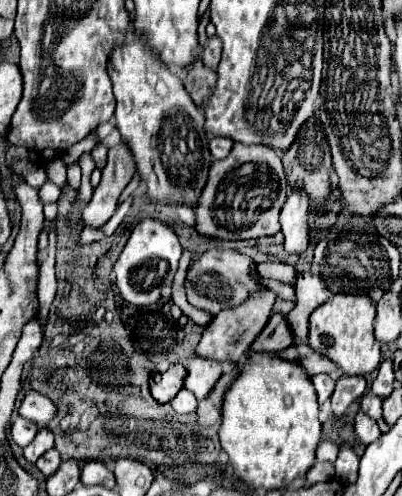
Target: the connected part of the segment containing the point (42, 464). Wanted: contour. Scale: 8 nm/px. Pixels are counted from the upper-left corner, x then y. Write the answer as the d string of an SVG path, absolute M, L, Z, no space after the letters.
M49 449L47 453L43 453L41 459L37 459L35 465L37 465L37 469L39 469L45 477L49 477L49 475L55 473L55 471L59 469L59 465L61 465L59 451L57 451L57 449Z

